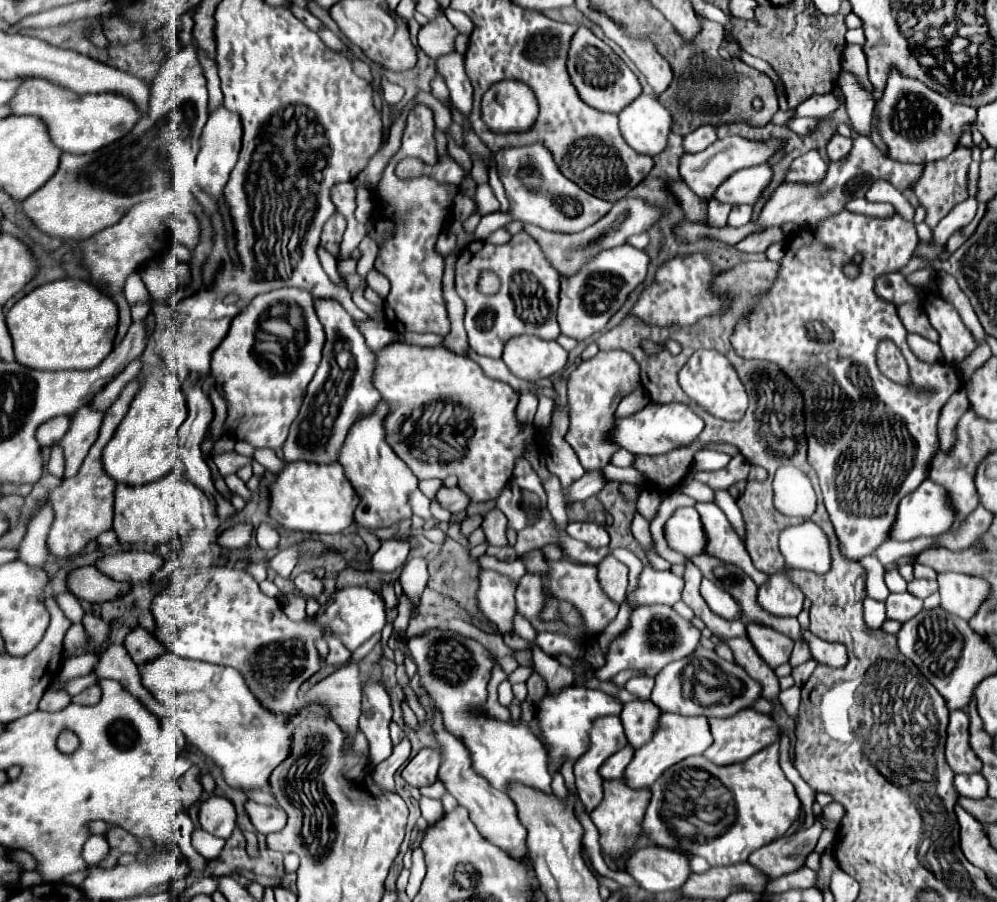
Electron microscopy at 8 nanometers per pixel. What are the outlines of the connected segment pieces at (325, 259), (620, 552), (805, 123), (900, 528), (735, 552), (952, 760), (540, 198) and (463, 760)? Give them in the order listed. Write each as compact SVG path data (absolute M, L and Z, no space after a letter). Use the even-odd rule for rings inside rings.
M319 247L319 259L321 259L321 265L323 265L325 273L329 275L329 279L331 279L335 285L345 287L345 281L343 281L343 279L339 277L339 273L337 273L337 259L335 259L331 253L327 253L325 249L321 249L321 247Z
M623 548L614 549L611 553L616 559L627 565L629 569L627 593L635 591L637 589L640 572L643 568L641 561L633 553Z
M805 117L805 119L789 119L789 121L787 121L787 125L789 125L789 129L793 129L795 133L805 135L805 133L811 133L811 131L815 129L817 121L819 121L819 119L815 119L815 117Z
M927 479L913 493L909 493L907 497L901 499L895 523L889 531L889 539L911 541L911 539L917 539L917 537L937 537L951 527L953 519L955 519L955 515L953 515L953 509L951 509L951 503L947 499L945 489Z
M697 501L695 509L701 515L701 523L707 533L707 545L705 545L703 553L713 555L725 563L737 565L749 577L753 577L758 586L765 583L769 576L753 567L743 539L735 533L729 519L725 517L725 513L713 501L711 503Z
M951 711L947 727L945 759L955 773L979 773L981 761L969 745L969 717L965 711Z
M529 145L519 149L505 149L495 155L497 161L497 173L505 187L505 195L509 201L511 213L491 213L483 215L477 229L475 239L485 241L493 231L509 225L511 221L523 221L531 225L539 225L545 231L557 231L557 233L577 233L585 227L597 223L611 207L613 203L603 201L599 197L593 197L579 189L575 183L565 179L553 159L549 159L549 151L545 151L541 145Z
M431 707L431 713L433 713L435 741L441 745L441 759L443 759L441 767L439 767L437 779L441 779L445 789L459 801L459 805L469 809L469 815L471 815L473 823L477 825L479 833L487 841L495 843L501 849L507 849L513 857L525 857L527 855L527 845L525 845L527 831L525 831L525 827L520 823L517 807L515 807L513 799L505 791L491 789L489 783L485 783L485 779L481 779L481 775L477 775L473 771L471 755L469 755L469 749L465 747L465 743L445 729L441 711L437 707Z

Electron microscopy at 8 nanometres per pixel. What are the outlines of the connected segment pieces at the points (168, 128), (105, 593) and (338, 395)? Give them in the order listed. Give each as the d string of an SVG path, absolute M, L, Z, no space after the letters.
M193 43L179 47L179 51L169 53L161 71L151 83L151 101L149 101L149 115L141 117L139 123L119 141L107 145L105 149L99 149L89 155L71 155L63 153L59 161L57 173L31 197L27 197L21 205L25 215L33 221L33 225L49 235L49 237L61 237L61 239L89 239L91 235L103 231L105 227L115 225L135 203L147 201L151 197L157 197L171 185L171 131L177 127L185 133L189 139L199 139L203 125L207 123L209 109L207 109L207 87L203 77L203 67L199 63L197 47Z
M81 567L69 575L69 589L77 599L85 599L89 603L105 603L105 599L113 601L127 593L131 587L107 577L97 567Z
M319 299L315 301L315 309L327 335L323 361L307 387L307 395L297 419L291 423L289 437L283 443L283 455L285 461L309 461L327 465L337 461L339 449L345 443L353 423L373 413L381 397L371 383L373 353L367 349L363 335L355 329L353 317L335 299Z

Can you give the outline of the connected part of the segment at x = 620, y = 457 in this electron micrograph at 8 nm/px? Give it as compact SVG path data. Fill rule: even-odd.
M621 448L621 451L617 451L617 455L613 455L613 459L611 459L611 463L617 465L617 467L632 466L633 461L635 461L635 455L623 448Z

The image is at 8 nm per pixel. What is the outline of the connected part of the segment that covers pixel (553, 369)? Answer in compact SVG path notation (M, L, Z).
M521 335L509 339L503 351L503 361L515 377L537 381L561 371L567 363L567 351L557 341Z

